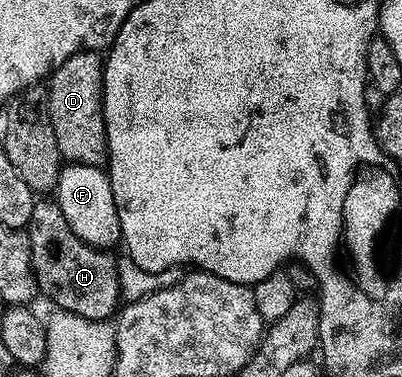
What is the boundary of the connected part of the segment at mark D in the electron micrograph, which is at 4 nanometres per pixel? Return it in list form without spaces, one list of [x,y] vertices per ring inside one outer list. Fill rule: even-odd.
[[[83,50],[53,70],[47,79],[48,115],[54,124],[58,152],[65,163],[103,167],[108,161],[104,123],[104,58],[95,50]]]

